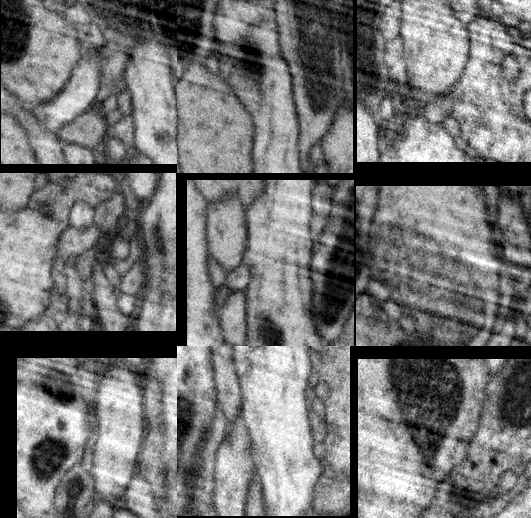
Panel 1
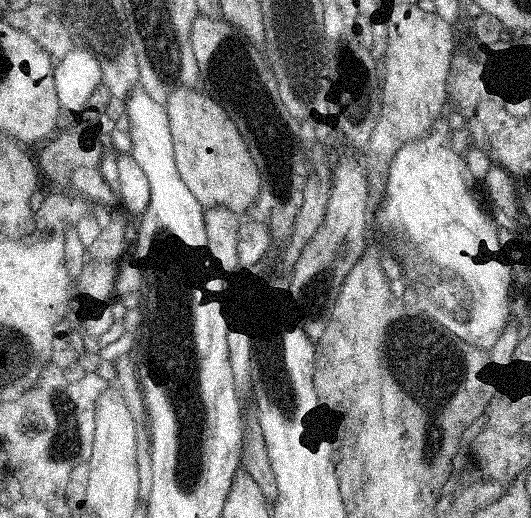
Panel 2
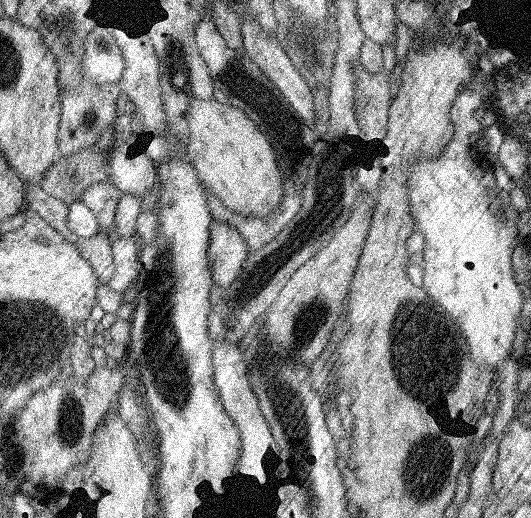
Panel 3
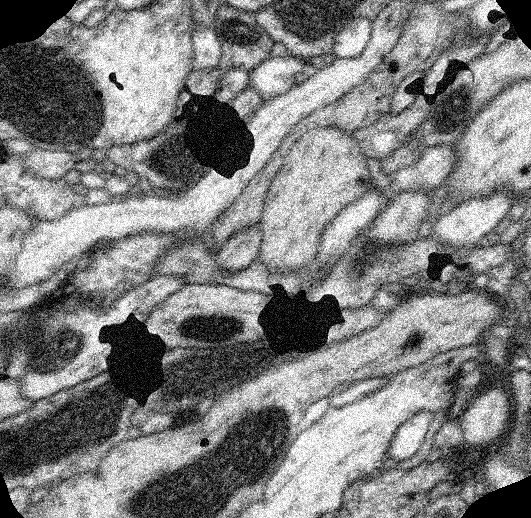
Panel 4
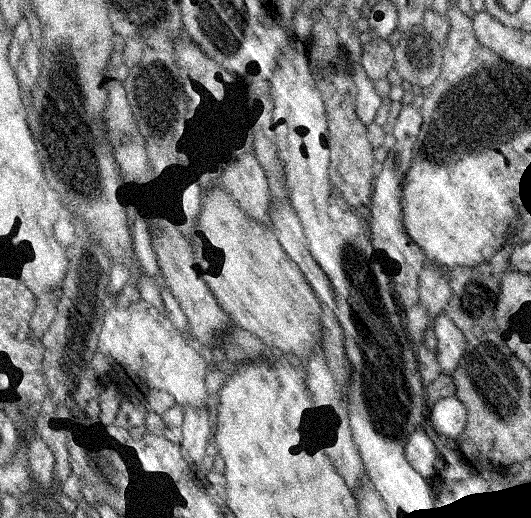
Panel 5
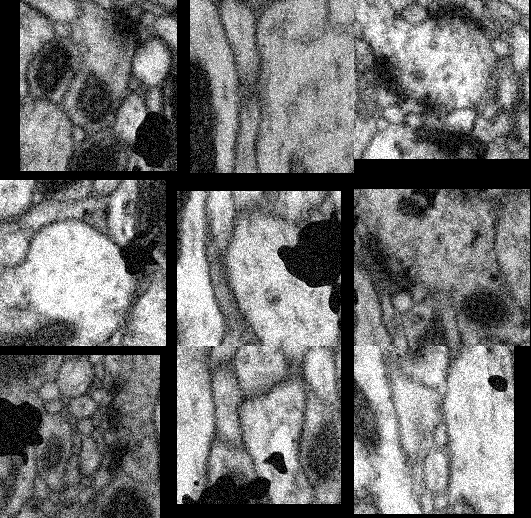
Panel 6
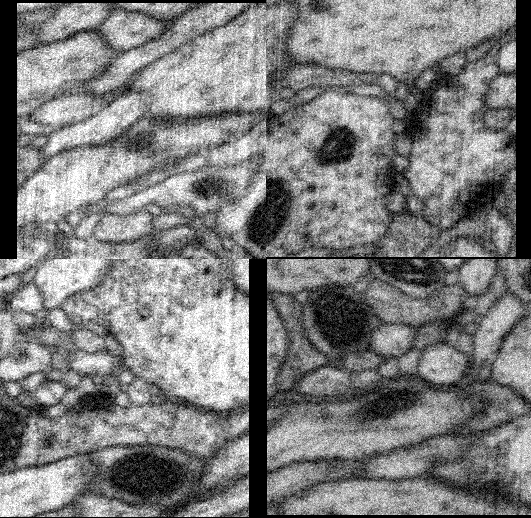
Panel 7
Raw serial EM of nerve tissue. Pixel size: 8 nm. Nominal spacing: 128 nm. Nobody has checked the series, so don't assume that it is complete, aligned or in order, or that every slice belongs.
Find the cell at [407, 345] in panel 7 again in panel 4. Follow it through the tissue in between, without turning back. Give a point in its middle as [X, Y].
[276, 76]

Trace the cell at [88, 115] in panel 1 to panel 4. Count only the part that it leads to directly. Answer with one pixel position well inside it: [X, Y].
[243, 41]

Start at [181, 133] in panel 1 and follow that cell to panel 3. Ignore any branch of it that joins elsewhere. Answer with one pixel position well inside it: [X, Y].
[231, 151]

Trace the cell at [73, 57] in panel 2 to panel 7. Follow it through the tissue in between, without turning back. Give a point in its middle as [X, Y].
[441, 364]

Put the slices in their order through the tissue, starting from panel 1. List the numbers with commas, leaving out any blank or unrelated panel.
1, 2, 3, 4, 5, 6, 7

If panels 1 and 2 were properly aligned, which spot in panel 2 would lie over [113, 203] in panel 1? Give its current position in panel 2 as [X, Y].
[114, 224]

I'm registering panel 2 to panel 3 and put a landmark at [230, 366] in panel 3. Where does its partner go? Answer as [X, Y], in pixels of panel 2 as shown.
[243, 354]

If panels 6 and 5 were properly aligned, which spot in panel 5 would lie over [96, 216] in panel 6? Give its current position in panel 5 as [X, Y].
[430, 272]

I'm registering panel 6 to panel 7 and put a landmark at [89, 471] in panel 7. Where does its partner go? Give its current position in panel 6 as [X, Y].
[181, 394]

